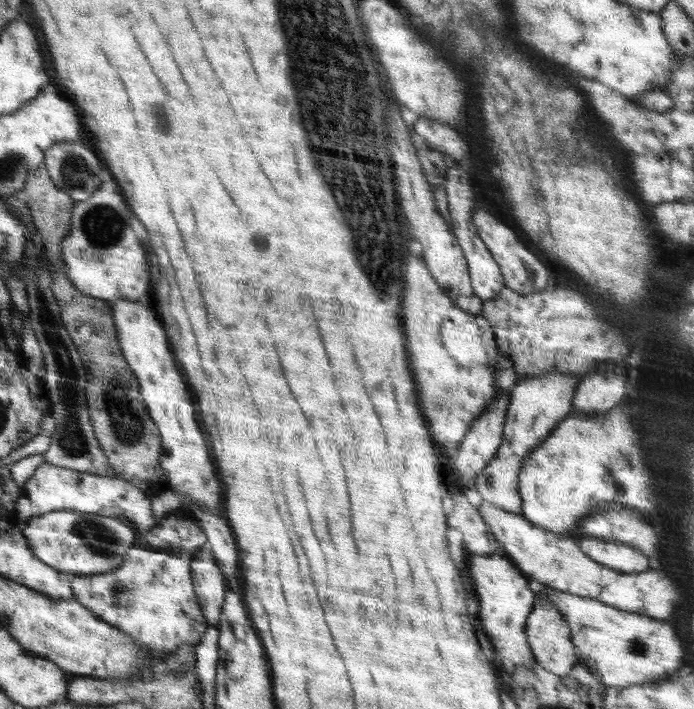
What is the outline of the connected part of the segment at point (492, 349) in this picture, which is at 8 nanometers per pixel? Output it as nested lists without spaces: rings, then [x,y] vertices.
[[[419,255],[406,260],[403,278],[400,322],[419,410],[432,440],[455,450],[474,419],[482,416],[497,397],[494,369],[499,352],[495,334],[482,316],[471,315],[450,300]]]

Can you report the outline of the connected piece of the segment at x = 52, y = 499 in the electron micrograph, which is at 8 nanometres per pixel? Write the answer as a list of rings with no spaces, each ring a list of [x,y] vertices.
[[[44,461],[25,482],[24,496],[28,497],[34,513],[74,510],[78,513],[99,513],[105,517],[121,519],[133,529],[136,543],[152,548],[143,539],[147,530],[158,523],[152,512],[152,493],[146,488],[134,486],[120,476],[82,473]]]

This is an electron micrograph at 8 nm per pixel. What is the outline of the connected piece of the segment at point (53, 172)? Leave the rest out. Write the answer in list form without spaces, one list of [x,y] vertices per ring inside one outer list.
[[[62,141],[53,144],[45,152],[44,165],[54,185],[70,196],[75,202],[90,199],[106,179],[105,167],[100,157],[80,141]]]

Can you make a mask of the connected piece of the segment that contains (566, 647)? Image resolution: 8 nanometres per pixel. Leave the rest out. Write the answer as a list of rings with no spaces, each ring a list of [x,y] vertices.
[[[545,592],[536,593],[536,602],[532,612],[528,616],[525,626],[525,633],[528,644],[530,645],[533,658],[538,665],[556,674],[560,677],[566,677],[566,674],[572,670],[578,662],[576,650],[571,641],[571,630],[565,618],[558,612],[553,602],[547,598]]]

